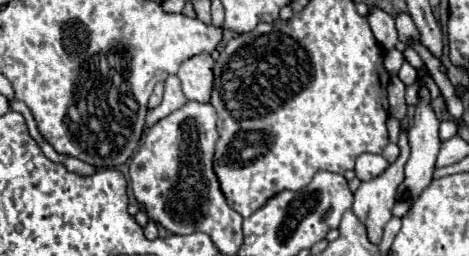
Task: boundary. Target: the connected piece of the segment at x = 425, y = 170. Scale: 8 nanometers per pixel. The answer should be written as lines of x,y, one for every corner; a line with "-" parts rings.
426,88
420,90
420,102
416,106
416,114
414,114
414,124
410,126
408,130
408,144
410,144
410,158
404,166
404,180
402,184
398,186
398,192
396,192
396,202
394,202
394,210
392,214
394,216
404,216
408,214
408,210
412,208
412,202
422,194
422,190
426,190
432,182
432,174
434,174
434,168
436,168
436,156
440,152
440,138
438,138
438,126
440,126
440,120
436,118
436,114
430,110
428,106
430,102
430,94

